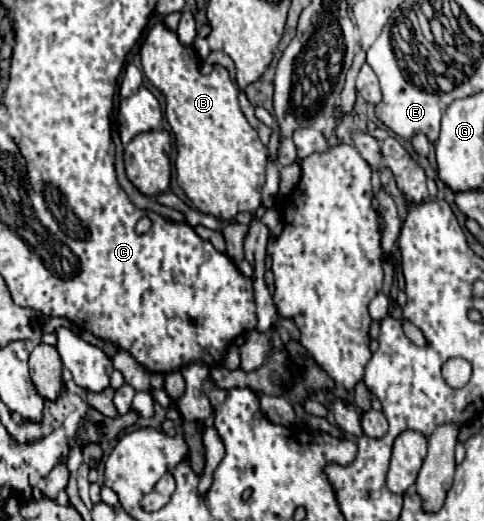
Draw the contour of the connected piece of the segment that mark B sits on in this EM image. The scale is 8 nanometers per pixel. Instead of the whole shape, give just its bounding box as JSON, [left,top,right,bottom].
[140,24,268,220]

